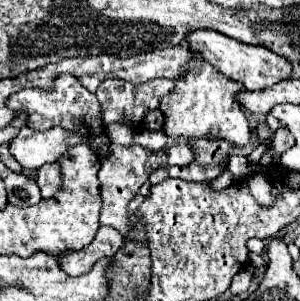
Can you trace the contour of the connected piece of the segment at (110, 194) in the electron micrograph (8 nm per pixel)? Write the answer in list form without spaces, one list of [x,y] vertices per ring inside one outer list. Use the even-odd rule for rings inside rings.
[[[181,141],[173,147],[165,147],[161,151],[149,151],[139,145],[131,145],[131,147],[111,145],[109,153],[105,157],[101,157],[101,169],[99,169],[101,199],[103,199],[101,225],[109,225],[109,227],[117,229],[119,233],[127,233],[129,231],[127,203],[139,193],[139,187],[149,179],[151,171],[155,171],[157,167],[167,167],[167,165],[187,165],[191,161],[193,161],[193,151],[185,141]],[[149,153],[167,153],[167,155],[149,155]]]

